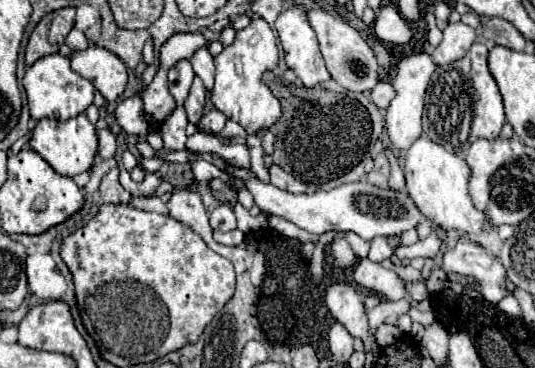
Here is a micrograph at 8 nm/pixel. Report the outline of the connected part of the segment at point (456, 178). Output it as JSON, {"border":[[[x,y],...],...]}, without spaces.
{"border":[[[418,138],[408,148],[404,162],[406,162],[404,172],[406,172],[408,194],[416,202],[418,210],[426,218],[430,218],[436,226],[464,230],[470,236],[476,236],[480,232],[490,230],[488,220],[484,218],[482,212],[478,212],[474,208],[474,204],[470,200],[470,194],[468,194],[470,168],[462,158],[458,158],[456,154],[446,152],[440,144],[432,142],[430,138]]]}

